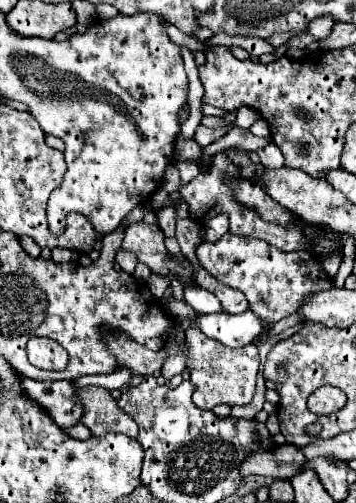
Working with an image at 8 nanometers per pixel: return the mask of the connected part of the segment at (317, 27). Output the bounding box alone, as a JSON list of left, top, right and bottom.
[307,17,335,39]

